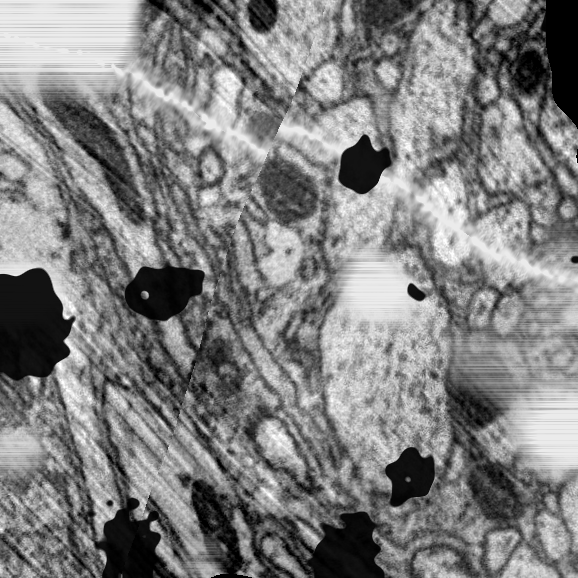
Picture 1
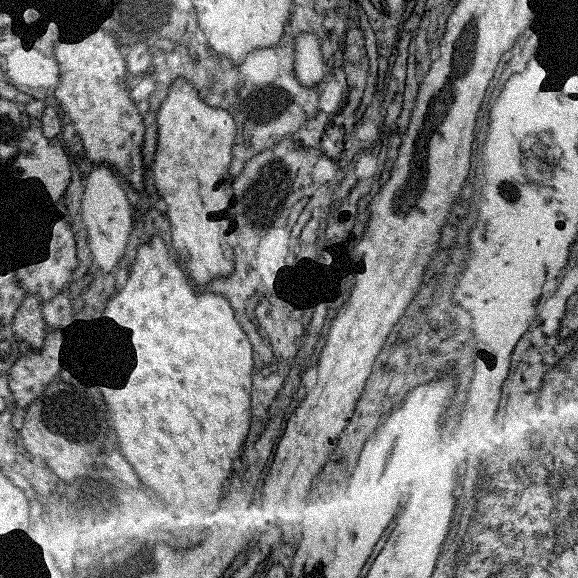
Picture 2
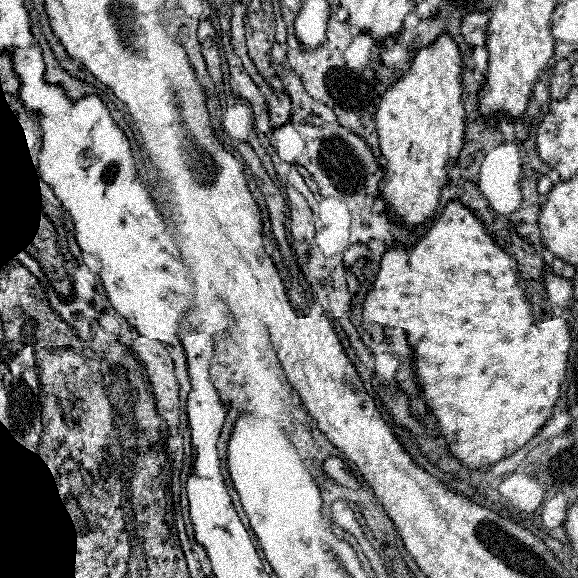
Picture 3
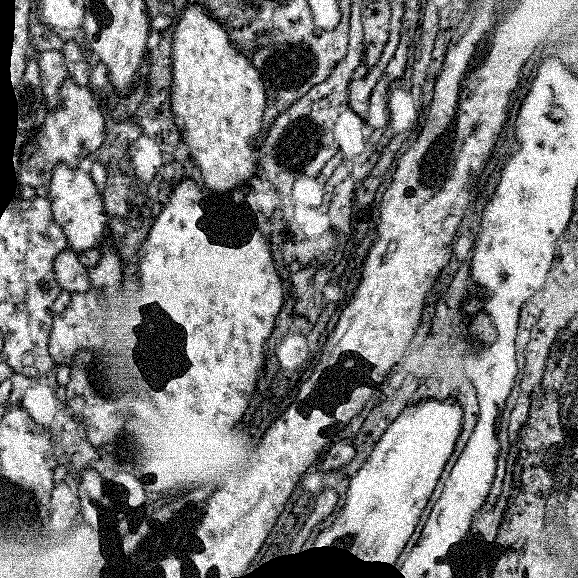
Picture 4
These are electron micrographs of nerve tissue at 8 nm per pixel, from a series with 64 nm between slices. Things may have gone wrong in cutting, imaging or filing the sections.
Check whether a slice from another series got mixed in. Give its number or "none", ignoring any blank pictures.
none

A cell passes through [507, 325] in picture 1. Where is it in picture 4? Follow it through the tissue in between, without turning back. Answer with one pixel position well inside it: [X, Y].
[71, 276]

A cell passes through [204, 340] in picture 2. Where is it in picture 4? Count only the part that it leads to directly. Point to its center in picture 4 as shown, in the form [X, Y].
[209, 294]

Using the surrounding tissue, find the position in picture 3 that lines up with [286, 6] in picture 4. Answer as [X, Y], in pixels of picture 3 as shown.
[352, 25]

